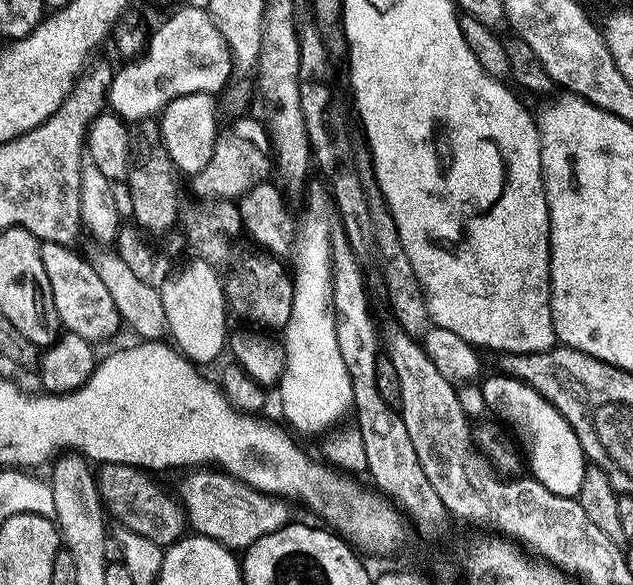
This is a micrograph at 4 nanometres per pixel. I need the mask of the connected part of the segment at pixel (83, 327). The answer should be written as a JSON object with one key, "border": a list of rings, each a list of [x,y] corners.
{"border":[[[44,244],[40,253],[46,262],[46,272],[50,274],[50,286],[54,286],[54,306],[58,306],[63,327],[86,338],[94,346],[100,346],[103,340],[118,335],[122,329],[119,310],[92,263],[83,260],[76,250],[57,244]]]}

